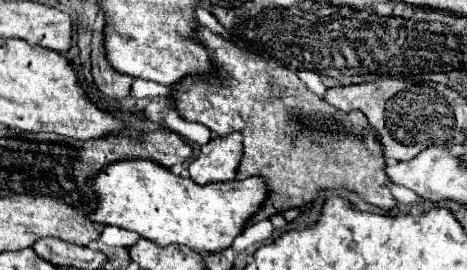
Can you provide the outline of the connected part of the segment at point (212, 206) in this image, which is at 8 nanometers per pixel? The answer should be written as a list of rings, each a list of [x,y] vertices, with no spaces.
[[[130,159],[130,161],[110,163],[100,173],[90,177],[86,185],[98,197],[94,211],[88,213],[90,221],[134,231],[140,237],[150,239],[158,245],[188,245],[196,253],[216,253],[230,247],[232,239],[242,233],[246,219],[252,217],[260,209],[262,201],[266,199],[266,183],[260,177],[248,177],[244,181],[234,179],[224,183],[198,185],[192,179],[174,175],[170,169],[162,167],[152,159]]]

